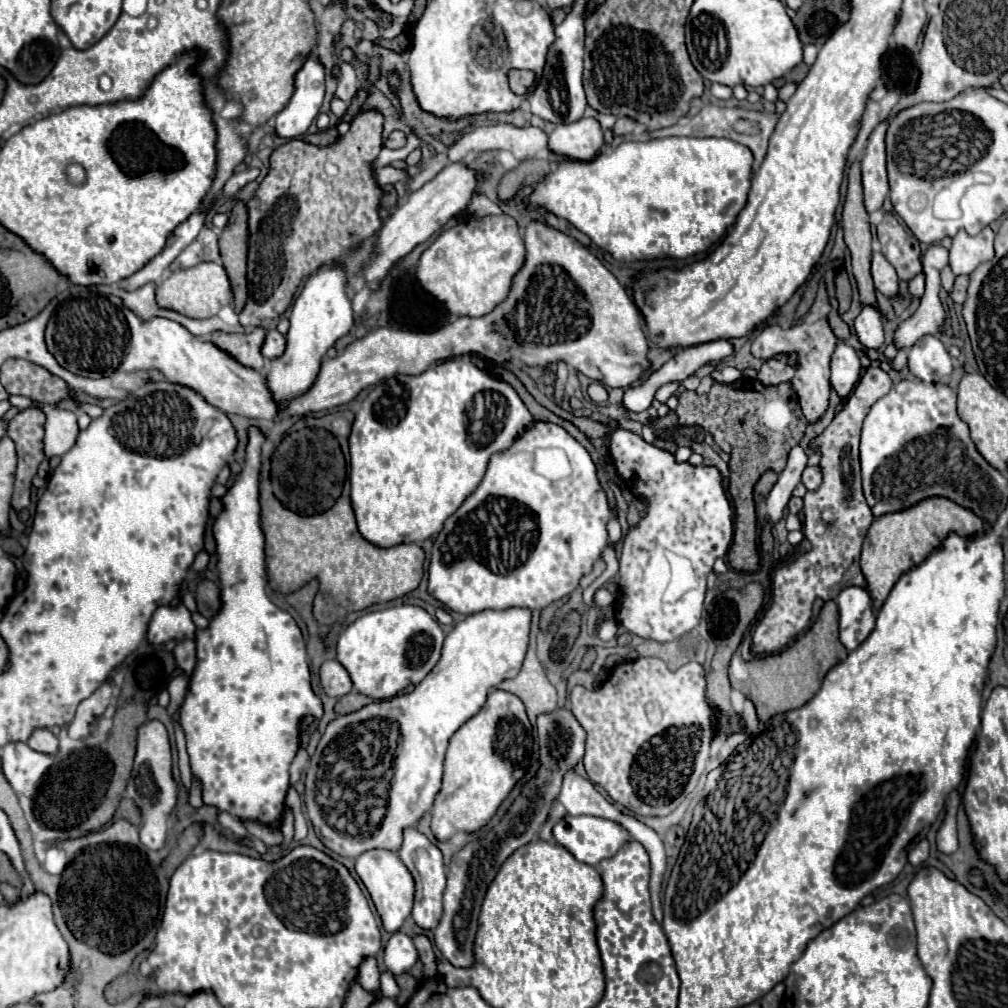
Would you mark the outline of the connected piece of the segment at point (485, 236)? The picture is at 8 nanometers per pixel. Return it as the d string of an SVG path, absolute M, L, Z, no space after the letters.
M507 216L467 218L465 222L445 230L421 254L417 280L427 294L443 304L445 312L457 316L489 314L509 294L511 278L523 266L525 246L517 232L517 222Z

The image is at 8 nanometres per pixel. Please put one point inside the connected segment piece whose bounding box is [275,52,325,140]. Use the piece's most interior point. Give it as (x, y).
(296, 117)

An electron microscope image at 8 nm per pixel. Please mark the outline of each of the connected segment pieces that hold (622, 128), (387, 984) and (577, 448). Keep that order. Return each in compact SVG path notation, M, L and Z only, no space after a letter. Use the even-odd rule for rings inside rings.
M619 118L617 122L615 122L615 126L613 126L613 134L615 136L625 136L625 134L631 134L633 130L635 130L635 122L633 120L629 120L629 118Z
M383 972L381 974L381 992L387 996L387 998L395 998L399 994L399 986L393 978L391 972Z
M535 422L535 426L525 430L509 450L491 456L483 482L461 504L461 508L445 520L443 530L437 534L431 548L427 592L451 612L463 616L485 608L545 608L551 602L569 596L579 586L581 576L593 570L593 564L601 558L601 552L607 546L605 524L609 516L611 510L607 496L599 486L597 470L589 452L563 428L549 422ZM539 448L561 448L571 464L571 476L553 482L537 474L533 464L535 450Z

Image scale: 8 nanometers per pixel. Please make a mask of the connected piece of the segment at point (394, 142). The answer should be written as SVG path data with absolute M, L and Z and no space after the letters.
M393 130L389 134L389 138L385 140L385 146L387 148L401 148L401 146L405 146L405 142L407 142L407 136L401 130Z

